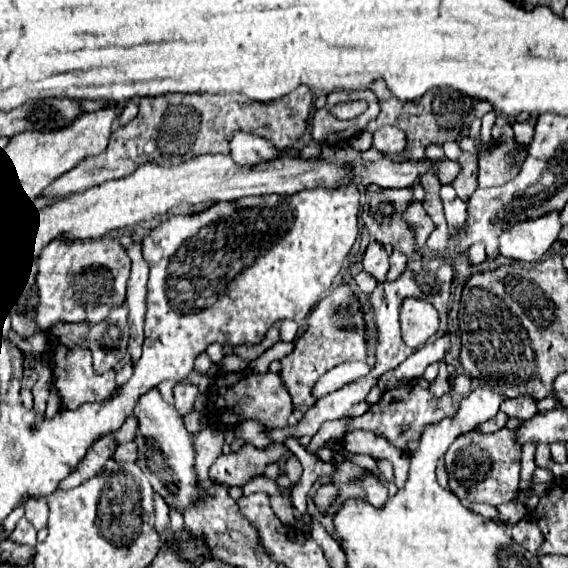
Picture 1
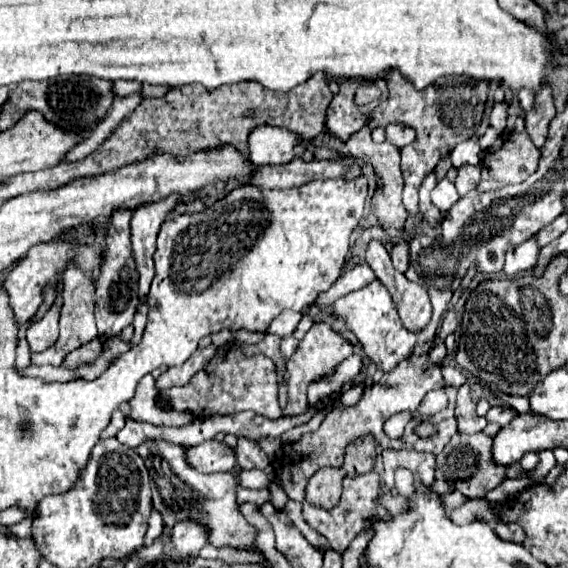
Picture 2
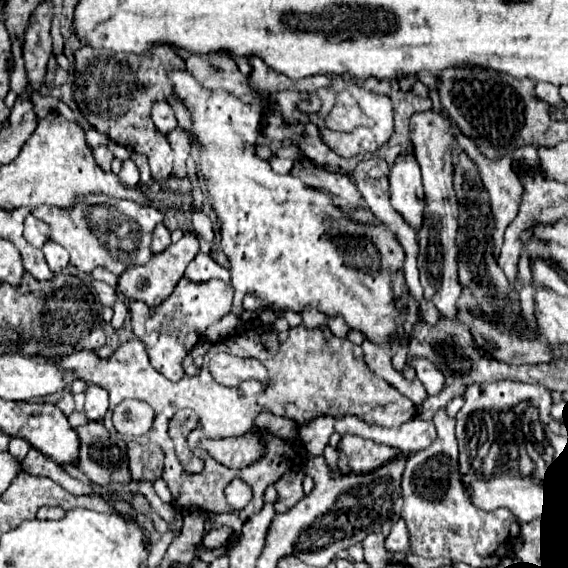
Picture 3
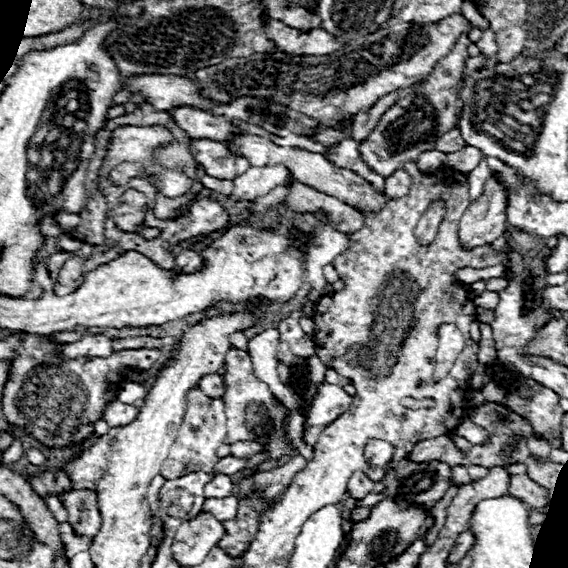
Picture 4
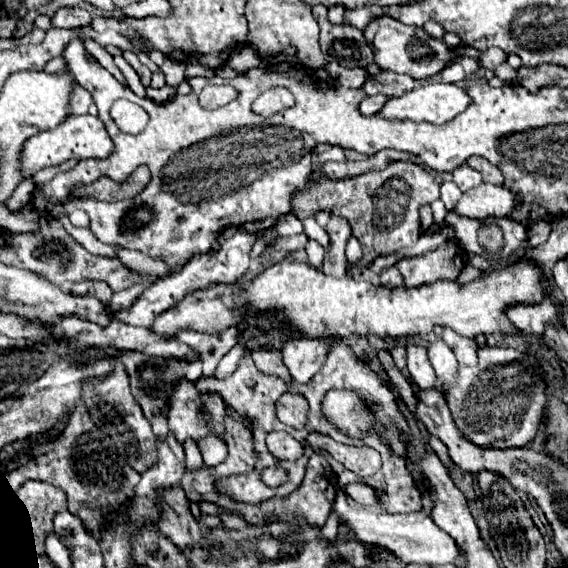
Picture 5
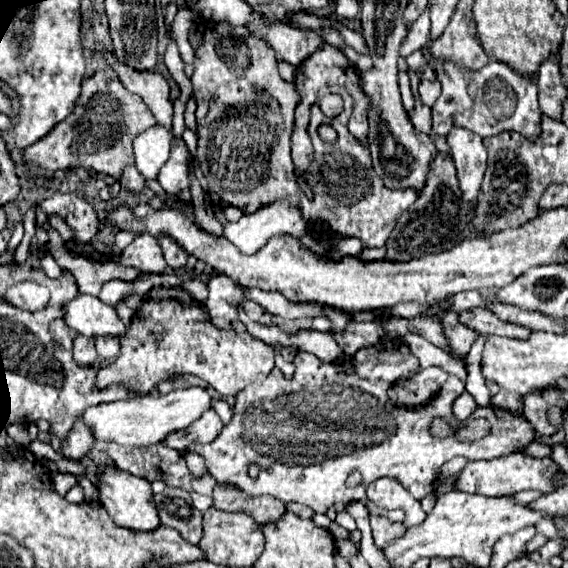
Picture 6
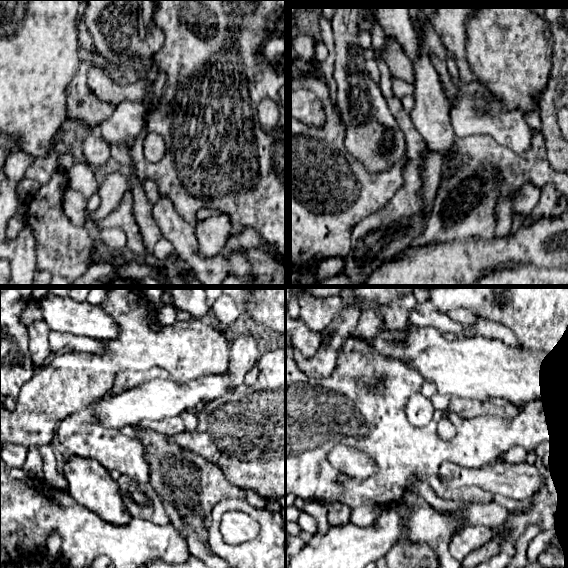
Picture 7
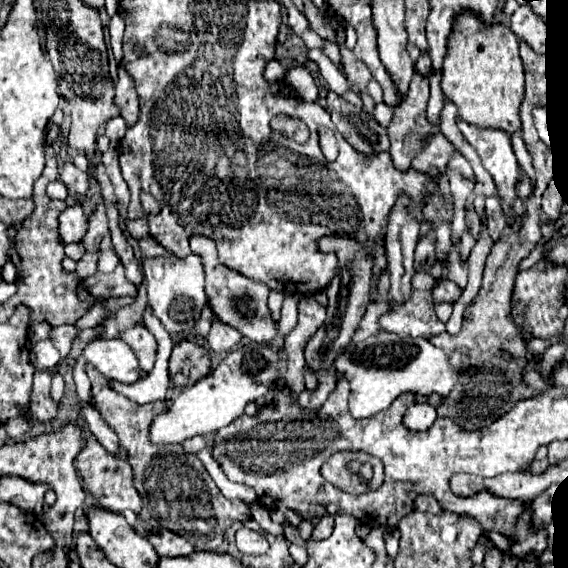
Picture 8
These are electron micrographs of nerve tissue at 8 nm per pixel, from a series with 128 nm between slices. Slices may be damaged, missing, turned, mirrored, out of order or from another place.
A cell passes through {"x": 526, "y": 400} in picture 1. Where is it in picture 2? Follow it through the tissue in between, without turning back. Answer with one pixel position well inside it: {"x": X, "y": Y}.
{"x": 501, "y": 415}

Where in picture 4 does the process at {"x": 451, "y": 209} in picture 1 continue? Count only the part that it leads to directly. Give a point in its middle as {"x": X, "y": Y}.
{"x": 131, "y": 391}

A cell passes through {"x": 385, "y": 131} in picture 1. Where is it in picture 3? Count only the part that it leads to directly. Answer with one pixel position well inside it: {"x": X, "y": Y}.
{"x": 164, "y": 116}

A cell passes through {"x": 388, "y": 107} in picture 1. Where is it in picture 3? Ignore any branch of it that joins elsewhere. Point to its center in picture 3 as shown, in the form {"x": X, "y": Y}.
{"x": 116, "y": 90}

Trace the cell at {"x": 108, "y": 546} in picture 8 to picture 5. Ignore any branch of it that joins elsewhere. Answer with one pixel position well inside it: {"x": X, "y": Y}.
{"x": 409, "y": 50}

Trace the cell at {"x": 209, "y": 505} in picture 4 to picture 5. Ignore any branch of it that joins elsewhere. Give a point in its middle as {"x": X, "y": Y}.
{"x": 465, "y": 178}

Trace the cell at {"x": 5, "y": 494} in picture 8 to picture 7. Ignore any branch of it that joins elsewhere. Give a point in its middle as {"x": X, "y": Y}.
{"x": 14, "y": 455}

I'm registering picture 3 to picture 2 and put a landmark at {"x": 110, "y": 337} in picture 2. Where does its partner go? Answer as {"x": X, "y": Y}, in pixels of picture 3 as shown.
{"x": 452, "y": 335}

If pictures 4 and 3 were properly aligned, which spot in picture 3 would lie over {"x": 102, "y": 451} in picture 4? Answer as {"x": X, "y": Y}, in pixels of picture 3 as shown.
{"x": 62, "y": 152}

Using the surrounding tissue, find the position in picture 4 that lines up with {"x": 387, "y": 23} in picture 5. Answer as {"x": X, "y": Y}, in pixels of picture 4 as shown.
{"x": 433, "y": 523}

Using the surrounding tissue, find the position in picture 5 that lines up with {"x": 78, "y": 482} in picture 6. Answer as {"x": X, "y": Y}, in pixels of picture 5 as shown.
{"x": 440, "y": 42}

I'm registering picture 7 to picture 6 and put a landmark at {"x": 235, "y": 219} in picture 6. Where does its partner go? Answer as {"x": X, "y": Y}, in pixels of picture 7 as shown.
{"x": 203, "y": 208}

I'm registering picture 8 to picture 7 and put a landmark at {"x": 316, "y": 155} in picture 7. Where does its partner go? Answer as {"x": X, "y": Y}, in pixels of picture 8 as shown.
{"x": 300, "y": 167}

